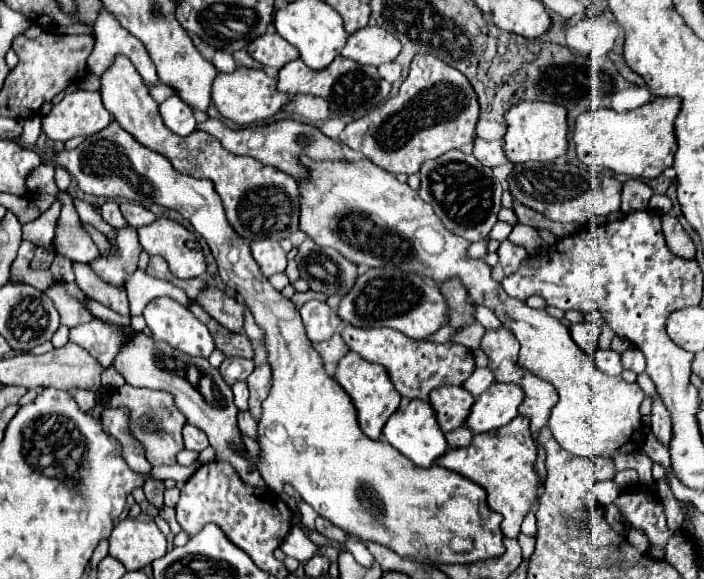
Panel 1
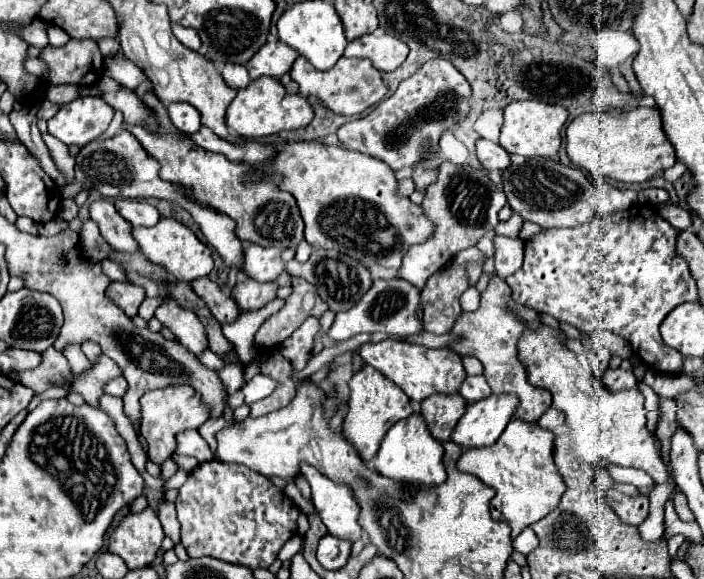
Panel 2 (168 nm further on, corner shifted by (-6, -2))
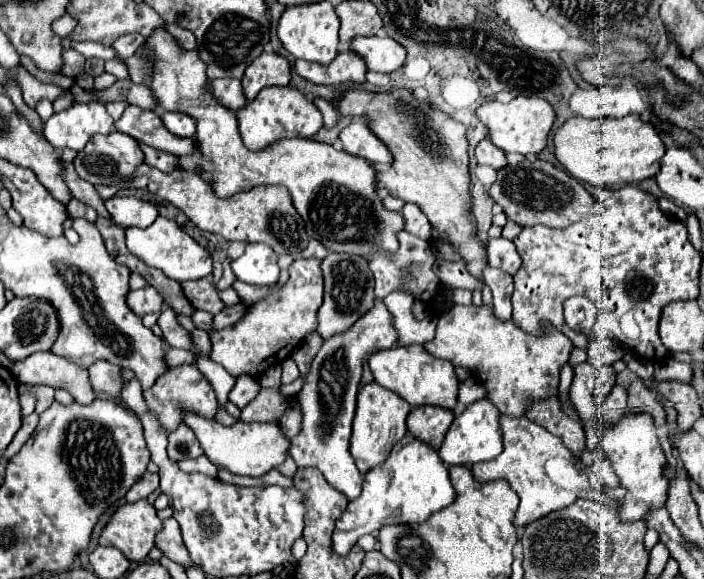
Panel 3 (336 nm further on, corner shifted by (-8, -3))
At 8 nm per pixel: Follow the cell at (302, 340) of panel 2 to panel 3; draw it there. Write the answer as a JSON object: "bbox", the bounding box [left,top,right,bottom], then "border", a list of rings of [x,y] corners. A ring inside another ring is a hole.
{"bbox":[282,359,300,383],"border":[[[294,359],[282,361],[282,383],[290,383],[290,381],[294,381],[298,375],[300,375],[300,373],[298,373],[298,367],[296,367]]]}

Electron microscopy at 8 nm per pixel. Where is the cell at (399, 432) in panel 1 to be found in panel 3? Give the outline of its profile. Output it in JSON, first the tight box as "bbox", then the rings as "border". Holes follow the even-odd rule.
{"bbox":[332,431,456,557],"border":[[[408,431],[392,447],[388,459],[364,475],[360,497],[350,501],[336,521],[332,551],[338,557],[346,557],[362,535],[374,533],[388,523],[422,523],[432,513],[450,505],[454,497],[456,493],[450,483],[448,467],[442,463],[440,455]]]}

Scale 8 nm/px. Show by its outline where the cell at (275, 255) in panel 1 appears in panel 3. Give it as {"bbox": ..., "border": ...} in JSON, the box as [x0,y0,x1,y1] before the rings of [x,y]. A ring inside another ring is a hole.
{"bbox":[232,243,280,285],"border":[[[264,243],[246,245],[246,251],[240,259],[232,261],[236,277],[250,285],[274,285],[280,277],[278,255]]]}

